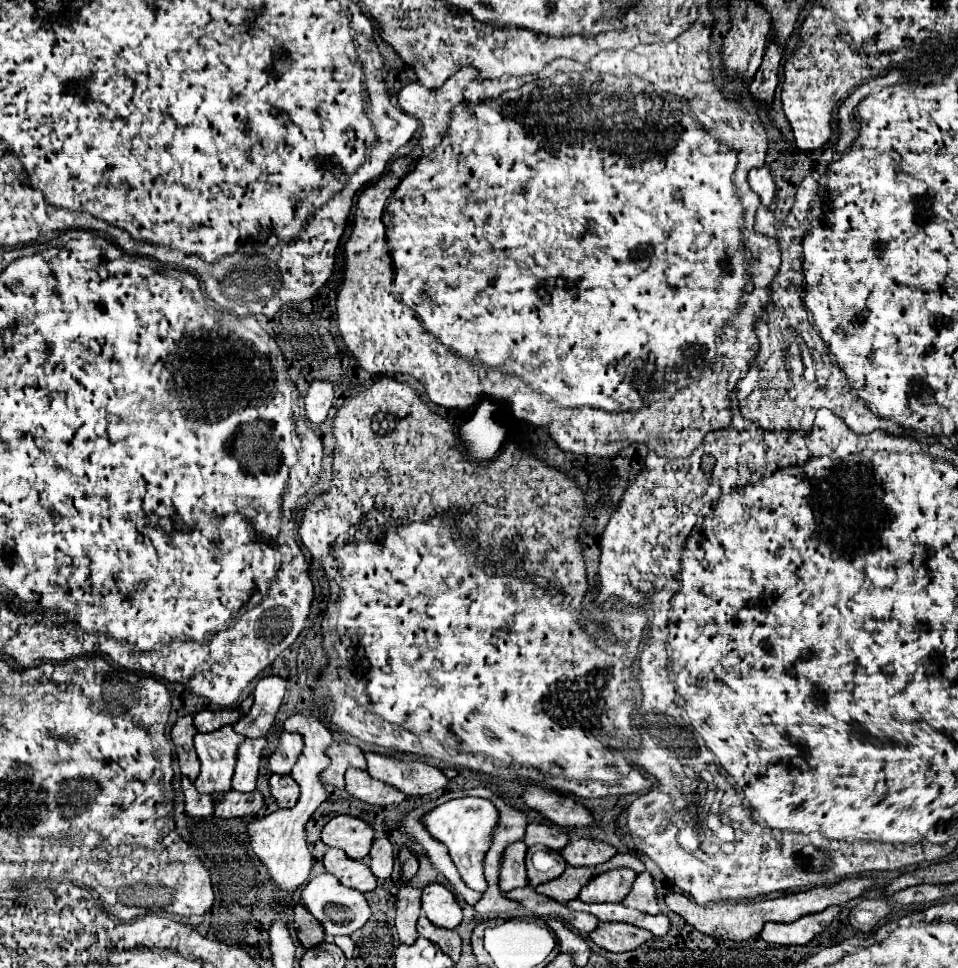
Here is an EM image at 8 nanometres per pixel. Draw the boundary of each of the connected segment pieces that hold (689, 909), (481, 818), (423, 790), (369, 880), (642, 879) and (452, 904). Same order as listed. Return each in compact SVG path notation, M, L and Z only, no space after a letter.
M846 878L846 880L842 880L834 886L828 886L828 888L820 886L820 888L808 890L808 892L800 892L800 894L788 894L788 896L780 896L780 898L770 898L770 900L760 900L760 902L746 902L746 904L744 902L738 902L738 904L718 902L714 906L700 906L684 894L670 892L666 896L666 904L668 904L670 910L680 914L690 926L700 930L702 934L708 934L708 936L714 936L714 938L728 938L728 940L748 940L748 938L758 936L758 932L762 930L762 926L766 922L794 922L802 916L822 912L832 904L842 906L848 900L858 898L872 884L874 884L872 878Z
M472 796L456 798L456 800L450 800L446 804L440 804L432 812L428 812L424 816L424 822L426 822L428 832L436 840L440 840L442 844L448 846L450 856L452 856L462 880L472 890L484 892L484 888L488 888L488 882L484 878L484 856L492 846L492 834L498 826L496 806L484 798L472 798Z
M364 752L368 762L368 772L394 788L400 788L408 796L424 796L442 790L448 780L446 776L420 760L406 760L398 756L384 756L376 752Z
M330 848L324 856L326 872L334 874L348 888L370 892L378 886L378 878L372 874L370 866L362 860L352 860L340 848Z
M648 872L638 874L630 894L622 900L624 906L646 912L646 914L658 914L658 900L656 900L656 886L654 886L654 878Z
M428 884L422 894L422 910L432 924L442 928L456 928L462 922L462 908L452 890L442 884Z

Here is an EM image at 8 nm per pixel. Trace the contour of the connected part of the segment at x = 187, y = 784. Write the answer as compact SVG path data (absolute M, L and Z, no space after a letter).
M184 776L182 778L182 792L184 792L184 804L186 804L186 812L194 818L208 818L212 816L212 796L210 794L200 794L194 784Z

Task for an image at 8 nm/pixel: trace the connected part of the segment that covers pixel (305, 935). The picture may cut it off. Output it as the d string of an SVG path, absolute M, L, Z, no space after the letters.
M296 904L296 908L294 908L294 924L296 924L298 940L302 942L304 948L312 948L312 946L318 946L324 942L322 924L302 904Z

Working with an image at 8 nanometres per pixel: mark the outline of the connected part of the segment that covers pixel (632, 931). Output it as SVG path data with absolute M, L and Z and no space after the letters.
M608 922L590 932L590 938L596 946L608 952L628 952L638 948L642 942L654 938L654 934L626 922Z

